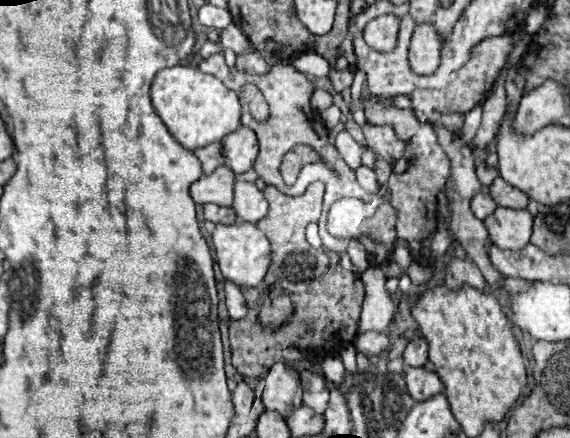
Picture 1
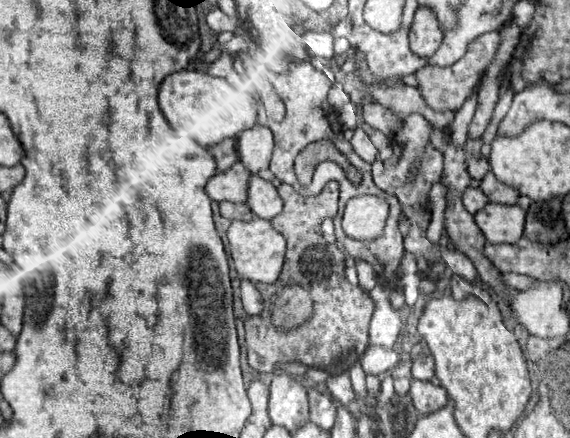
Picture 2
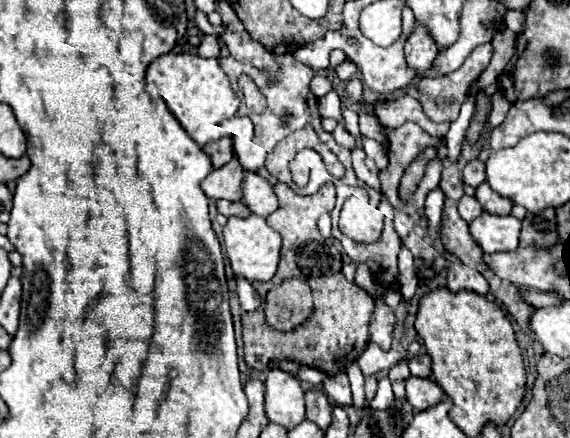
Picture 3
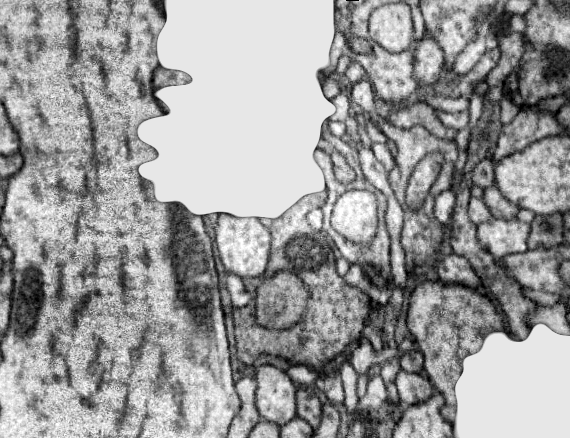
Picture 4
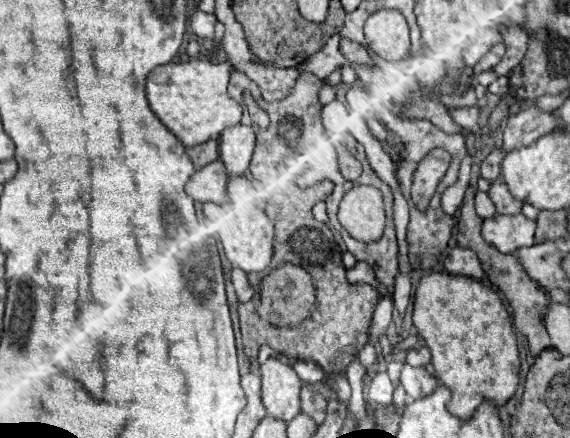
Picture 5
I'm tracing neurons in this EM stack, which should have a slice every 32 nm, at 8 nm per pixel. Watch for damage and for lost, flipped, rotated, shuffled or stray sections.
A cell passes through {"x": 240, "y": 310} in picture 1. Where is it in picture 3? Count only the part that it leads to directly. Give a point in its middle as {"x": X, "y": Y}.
{"x": 250, "y": 301}

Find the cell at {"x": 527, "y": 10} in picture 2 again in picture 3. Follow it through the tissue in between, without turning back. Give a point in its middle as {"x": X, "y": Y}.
{"x": 514, "y": 20}

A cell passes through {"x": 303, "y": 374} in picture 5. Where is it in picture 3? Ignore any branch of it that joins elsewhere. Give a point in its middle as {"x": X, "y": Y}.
{"x": 315, "y": 378}

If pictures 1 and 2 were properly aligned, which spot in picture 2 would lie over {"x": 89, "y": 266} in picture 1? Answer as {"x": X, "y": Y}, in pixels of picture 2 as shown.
{"x": 104, "y": 263}

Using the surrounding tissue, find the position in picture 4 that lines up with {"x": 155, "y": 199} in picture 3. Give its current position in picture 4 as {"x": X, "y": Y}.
{"x": 147, "y": 195}

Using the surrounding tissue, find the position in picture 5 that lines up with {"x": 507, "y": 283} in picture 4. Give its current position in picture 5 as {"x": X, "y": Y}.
{"x": 513, "y": 278}

